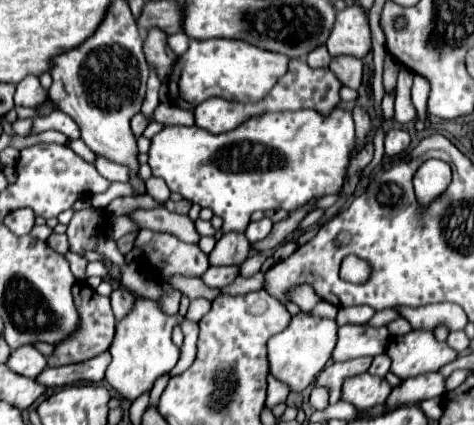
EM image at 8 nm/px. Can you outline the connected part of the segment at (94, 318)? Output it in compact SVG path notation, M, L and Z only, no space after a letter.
M76 282L72 286L72 296L74 296L74 306L76 306L76 310L80 314L78 328L70 338L66 338L66 340L62 340L62 342L58 342L54 346L54 352L48 356L48 366L76 364L76 362L94 358L100 352L106 352L112 338L114 338L116 320L114 320L112 308L110 308L110 298L104 298L104 296L96 294L96 290L92 290L88 284L80 284L80 282Z

